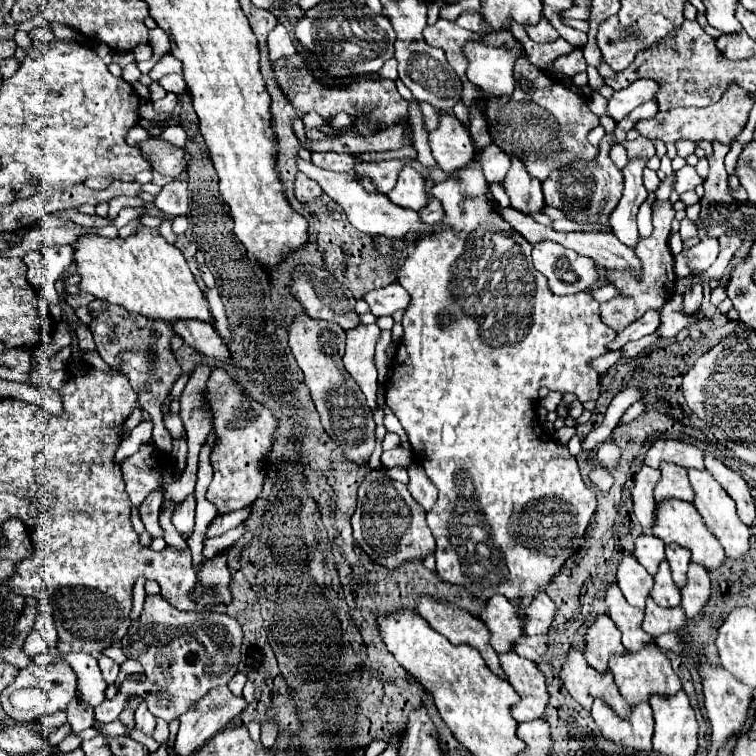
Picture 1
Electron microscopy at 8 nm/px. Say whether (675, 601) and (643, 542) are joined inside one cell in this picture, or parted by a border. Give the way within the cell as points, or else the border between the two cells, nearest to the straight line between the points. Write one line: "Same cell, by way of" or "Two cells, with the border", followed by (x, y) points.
Two cells, with the border (653, 576), (655, 576), (655, 573), (657, 573), (657, 571), (659, 570), (659, 565), (665, 560)

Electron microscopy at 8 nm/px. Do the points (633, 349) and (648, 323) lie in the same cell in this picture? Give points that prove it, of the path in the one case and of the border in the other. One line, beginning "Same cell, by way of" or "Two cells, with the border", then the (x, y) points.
Two cells, with the border (621, 349), (621, 347), (623, 347), (623, 345), (626, 345), (627, 343), (642, 339), (643, 337), (652, 335), (656, 332)

